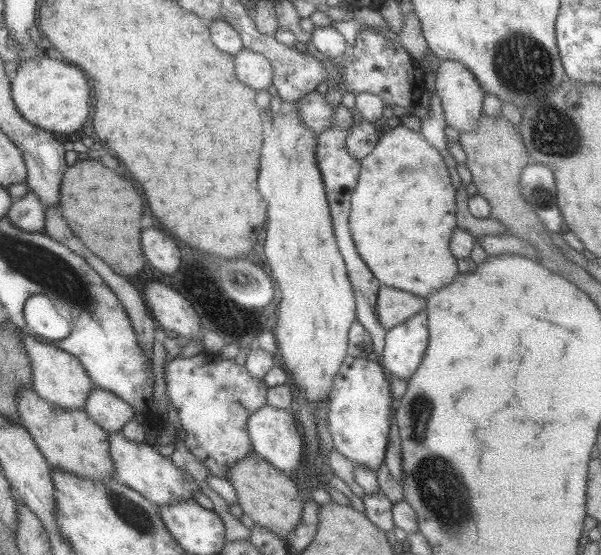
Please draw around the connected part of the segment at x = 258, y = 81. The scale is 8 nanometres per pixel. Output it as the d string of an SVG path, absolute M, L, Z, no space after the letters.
M241 48L234 55L234 72L236 78L256 92L266 90L272 84L272 65L260 53L253 53Z

